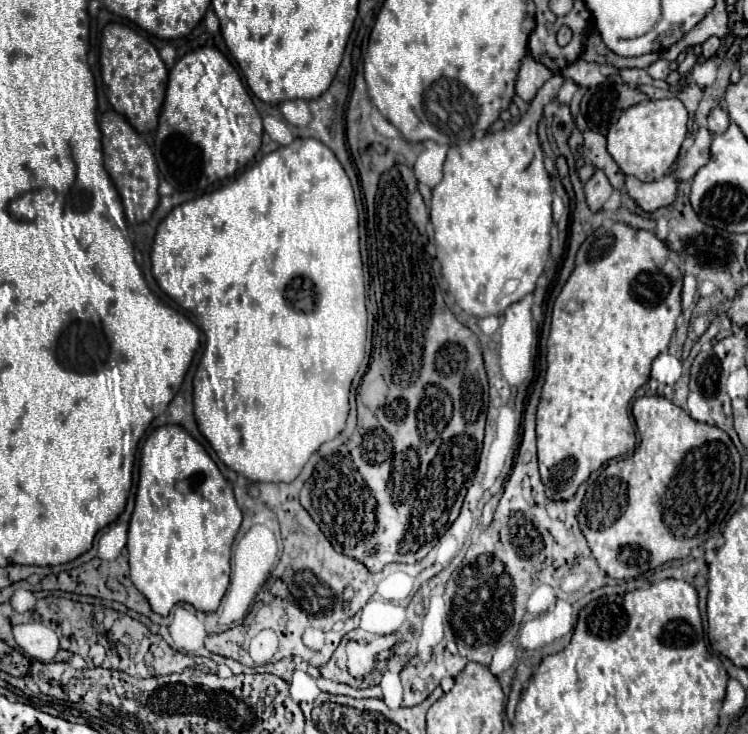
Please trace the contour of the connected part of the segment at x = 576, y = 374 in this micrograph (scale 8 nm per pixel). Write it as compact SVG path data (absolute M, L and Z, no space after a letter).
M605 223L603 227L599 227L595 233L591 233L583 245L577 251L575 257L575 269L571 273L571 277L567 279L567 283L563 285L555 305L553 305L553 321L551 321L551 335L547 339L547 373L545 373L545 385L541 391L541 399L539 399L539 407L537 407L537 457L539 457L539 473L541 473L541 481L545 485L545 495L553 501L569 501L569 497L575 497L579 485L583 481L589 479L589 475L593 471L597 471L605 461L615 459L619 455L631 453L635 449L635 431L633 431L633 423L630 417L630 402L634 399L637 389L649 379L649 371L651 371L651 363L653 359L661 353L667 351L671 335L675 333L675 321L681 315L681 281L683 281L683 273L681 269L671 261L671 257L667 257L667 245L661 243L657 237L653 237L647 231L633 231L629 225L625 223Z

